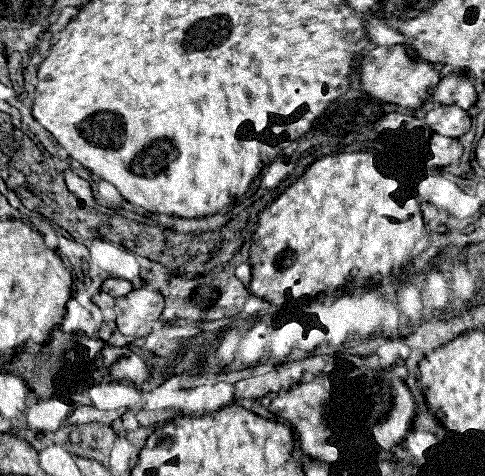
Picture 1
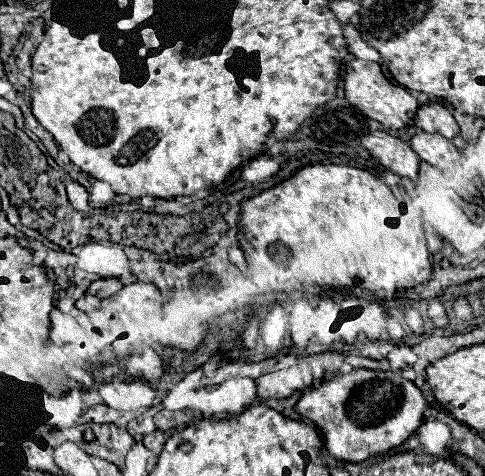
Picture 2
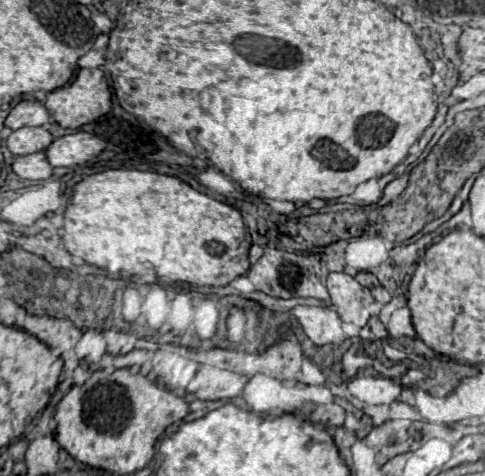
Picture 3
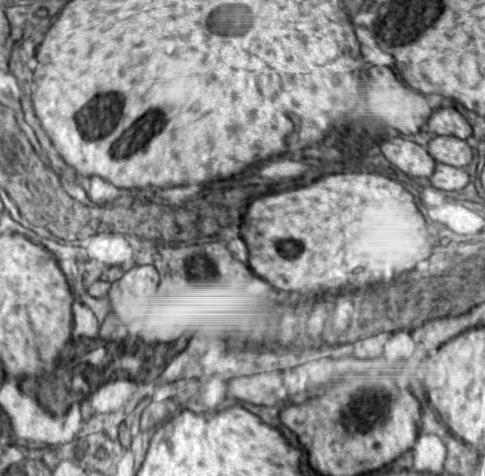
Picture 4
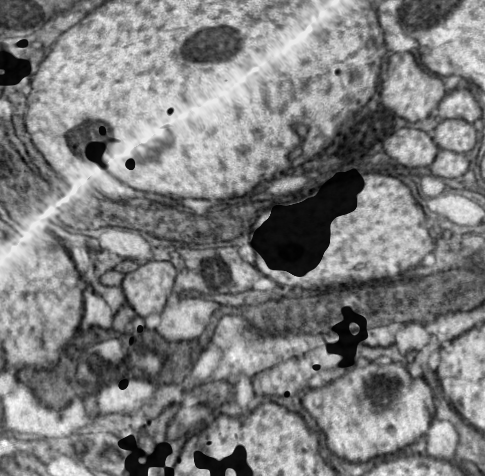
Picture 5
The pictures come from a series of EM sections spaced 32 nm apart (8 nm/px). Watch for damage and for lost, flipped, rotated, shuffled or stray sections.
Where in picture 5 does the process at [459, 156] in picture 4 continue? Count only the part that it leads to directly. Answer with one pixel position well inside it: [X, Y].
[457, 137]

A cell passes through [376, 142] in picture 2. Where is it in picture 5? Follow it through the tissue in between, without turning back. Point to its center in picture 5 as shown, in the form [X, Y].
[409, 147]

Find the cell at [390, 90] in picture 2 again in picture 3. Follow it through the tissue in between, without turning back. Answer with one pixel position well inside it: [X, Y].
[73, 106]

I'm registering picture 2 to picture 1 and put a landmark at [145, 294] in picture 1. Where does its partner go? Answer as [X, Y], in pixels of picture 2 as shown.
[138, 288]

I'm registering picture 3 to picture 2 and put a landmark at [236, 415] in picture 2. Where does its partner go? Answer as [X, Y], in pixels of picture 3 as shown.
[257, 413]

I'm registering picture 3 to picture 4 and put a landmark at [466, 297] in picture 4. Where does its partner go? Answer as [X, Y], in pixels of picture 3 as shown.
[31, 297]

